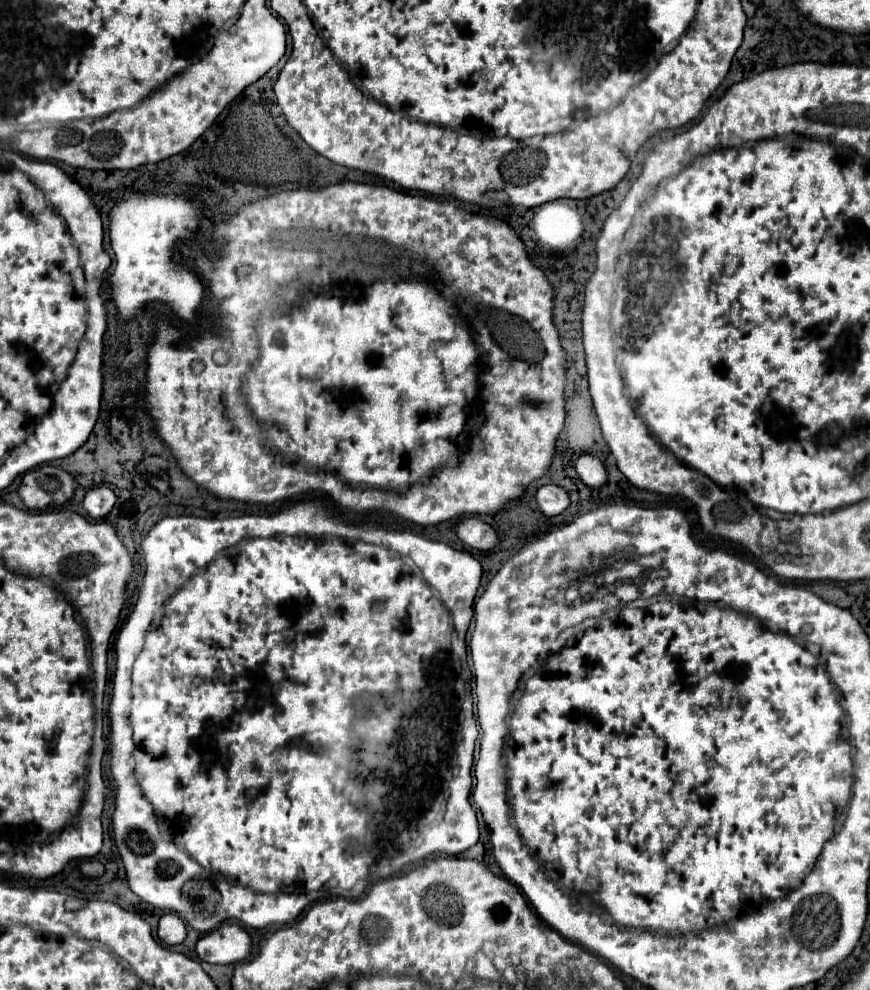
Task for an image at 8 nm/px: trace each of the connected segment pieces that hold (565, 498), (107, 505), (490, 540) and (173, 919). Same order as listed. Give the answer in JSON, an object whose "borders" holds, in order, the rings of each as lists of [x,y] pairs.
{"borders":[[[[541,486],[535,498],[545,516],[557,516],[569,506],[569,494],[561,486]]],[[[97,486],[93,490],[89,490],[85,494],[85,500],[83,500],[83,506],[85,510],[89,512],[91,518],[103,518],[105,514],[111,512],[113,504],[115,504],[115,494],[111,488],[107,486]]],[[[463,518],[457,524],[457,536],[463,544],[467,544],[473,550],[481,550],[481,552],[489,552],[499,544],[497,532],[485,524],[479,518]]],[[[163,914],[159,918],[159,926],[157,926],[157,936],[161,942],[173,946],[173,944],[181,944],[185,940],[185,924],[177,914]]]]}

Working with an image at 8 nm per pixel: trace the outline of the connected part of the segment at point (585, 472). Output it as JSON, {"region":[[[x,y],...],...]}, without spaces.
{"region":[[[579,456],[577,458],[577,474],[589,488],[599,488],[607,482],[607,472],[603,464],[595,456]]]}

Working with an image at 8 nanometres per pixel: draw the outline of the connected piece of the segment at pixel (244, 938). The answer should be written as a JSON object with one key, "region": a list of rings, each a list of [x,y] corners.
{"region":[[[223,922],[219,928],[201,936],[195,944],[195,952],[203,962],[211,964],[235,964],[249,956],[251,938],[239,926]]]}

